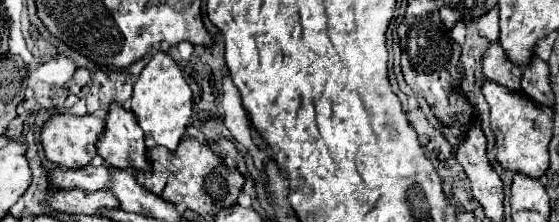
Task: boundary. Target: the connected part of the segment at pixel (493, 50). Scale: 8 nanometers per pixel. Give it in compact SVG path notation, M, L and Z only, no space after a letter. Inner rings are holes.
M492 41L488 43L488 49L482 57L482 65L484 65L484 77L504 85L510 91L520 93L520 75L522 75L522 67L510 63L508 55L502 51L500 41Z

